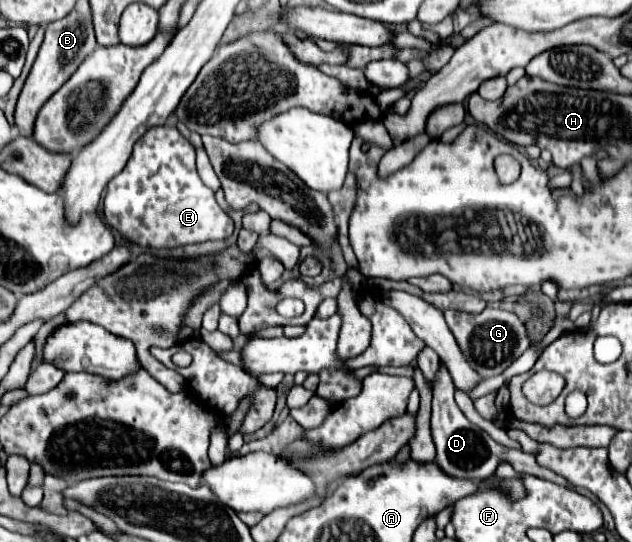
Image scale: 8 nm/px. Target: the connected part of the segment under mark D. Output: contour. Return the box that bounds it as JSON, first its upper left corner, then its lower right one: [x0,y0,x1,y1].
[430,366,568,486]

